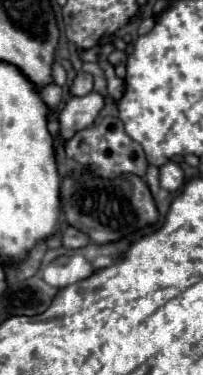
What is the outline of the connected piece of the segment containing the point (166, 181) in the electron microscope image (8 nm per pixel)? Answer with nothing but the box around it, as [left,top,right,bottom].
[159,161,183,191]

